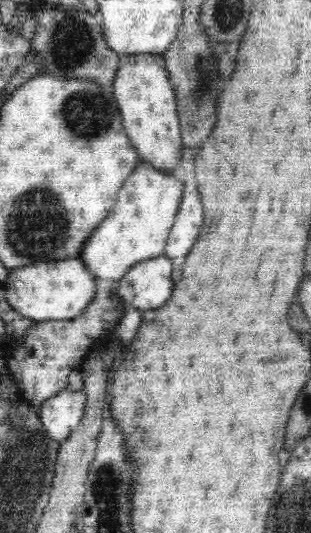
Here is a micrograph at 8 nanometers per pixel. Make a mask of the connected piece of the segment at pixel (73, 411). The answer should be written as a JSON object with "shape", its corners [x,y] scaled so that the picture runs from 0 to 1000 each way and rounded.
{"shape":[[[203,730],[141,754],[122,773],[145,811],[174,827],[203,829],[254,799],[273,767],[270,734]]]}

